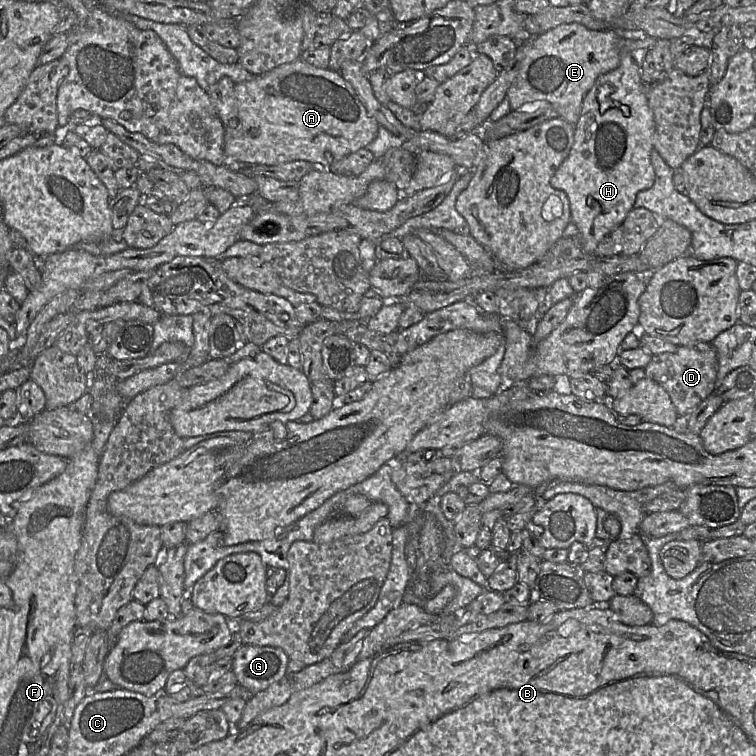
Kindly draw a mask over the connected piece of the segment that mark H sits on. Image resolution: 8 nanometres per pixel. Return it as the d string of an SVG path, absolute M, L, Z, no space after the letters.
M621 52L619 66L597 78L583 99L581 115L574 129L570 154L550 183L554 189L567 194L571 221L579 229L583 251L594 254L598 244L634 208L637 194L651 188L655 181L651 162L654 116L640 77L640 66L630 52Z

